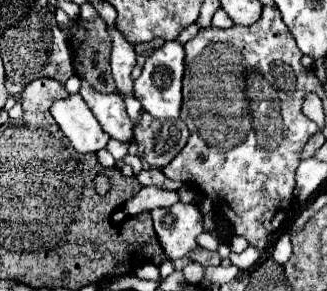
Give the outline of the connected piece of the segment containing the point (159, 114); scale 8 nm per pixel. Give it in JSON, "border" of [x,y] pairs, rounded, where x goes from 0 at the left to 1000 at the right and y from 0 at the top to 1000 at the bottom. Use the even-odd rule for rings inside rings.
{"border":[[[541,141],[505,144],[505,165],[480,165],[462,192],[450,192],[431,261],[410,278],[407,309],[425,337],[431,364],[474,405],[547,405],[560,330],[554,330],[554,268],[563,261],[566,227],[563,155]],[[554,247],[554,261],[529,254]]]}

